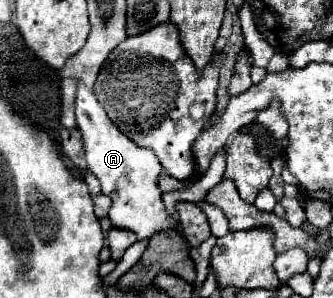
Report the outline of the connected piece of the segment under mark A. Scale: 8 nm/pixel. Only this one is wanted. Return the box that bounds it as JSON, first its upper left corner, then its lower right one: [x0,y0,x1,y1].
[76,83,178,239]

